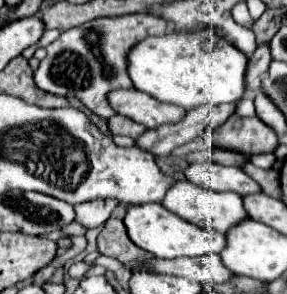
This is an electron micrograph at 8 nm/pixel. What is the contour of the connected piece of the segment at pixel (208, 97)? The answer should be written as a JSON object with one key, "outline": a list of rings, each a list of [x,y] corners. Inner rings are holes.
{"outline":[[[210,28],[196,32],[170,32],[152,38],[148,36],[130,48],[126,60],[132,86],[150,94],[158,102],[190,110],[200,104],[238,102],[244,96],[248,58]]]}

